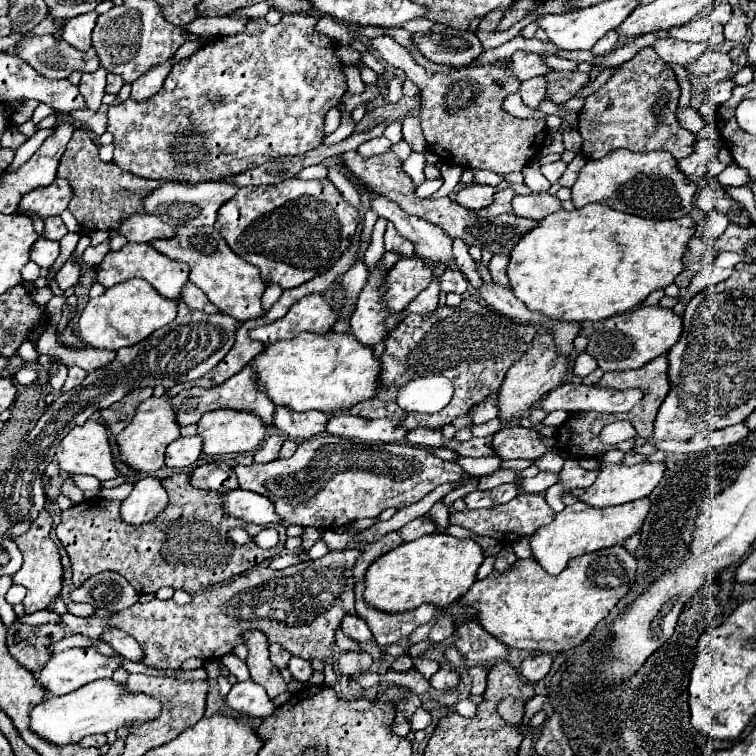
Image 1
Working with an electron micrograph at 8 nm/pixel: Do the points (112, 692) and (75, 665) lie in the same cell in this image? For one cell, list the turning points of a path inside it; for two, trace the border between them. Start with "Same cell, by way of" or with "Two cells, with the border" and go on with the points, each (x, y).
Two cells, with the border (48, 695), (54, 697), (61, 697), (62, 695), (73, 693), (76, 689), (79, 689), (81, 686), (87, 685), (92, 681), (98, 679), (112, 678)

